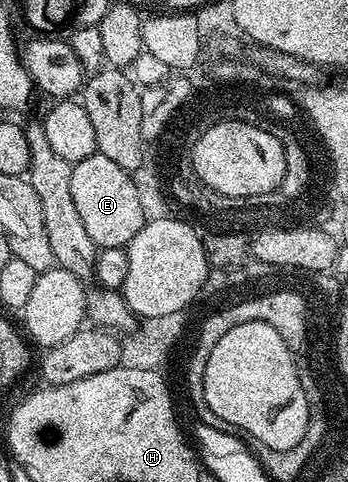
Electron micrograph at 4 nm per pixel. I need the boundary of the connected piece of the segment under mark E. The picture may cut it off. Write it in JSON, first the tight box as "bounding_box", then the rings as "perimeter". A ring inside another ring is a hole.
{"bounding_box":[72,153,144,249],"perimeter":[[[95,153],[84,161],[73,164],[72,173],[72,197],[76,201],[76,209],[80,213],[80,217],[84,220],[84,226],[88,228],[88,237],[92,237],[92,241],[100,249],[103,247],[126,247],[132,241],[132,237],[136,237],[136,233],[140,233],[144,222],[140,207],[140,200],[137,196],[136,185],[134,184],[131,172],[116,165],[114,161],[110,161],[108,157]]]}

